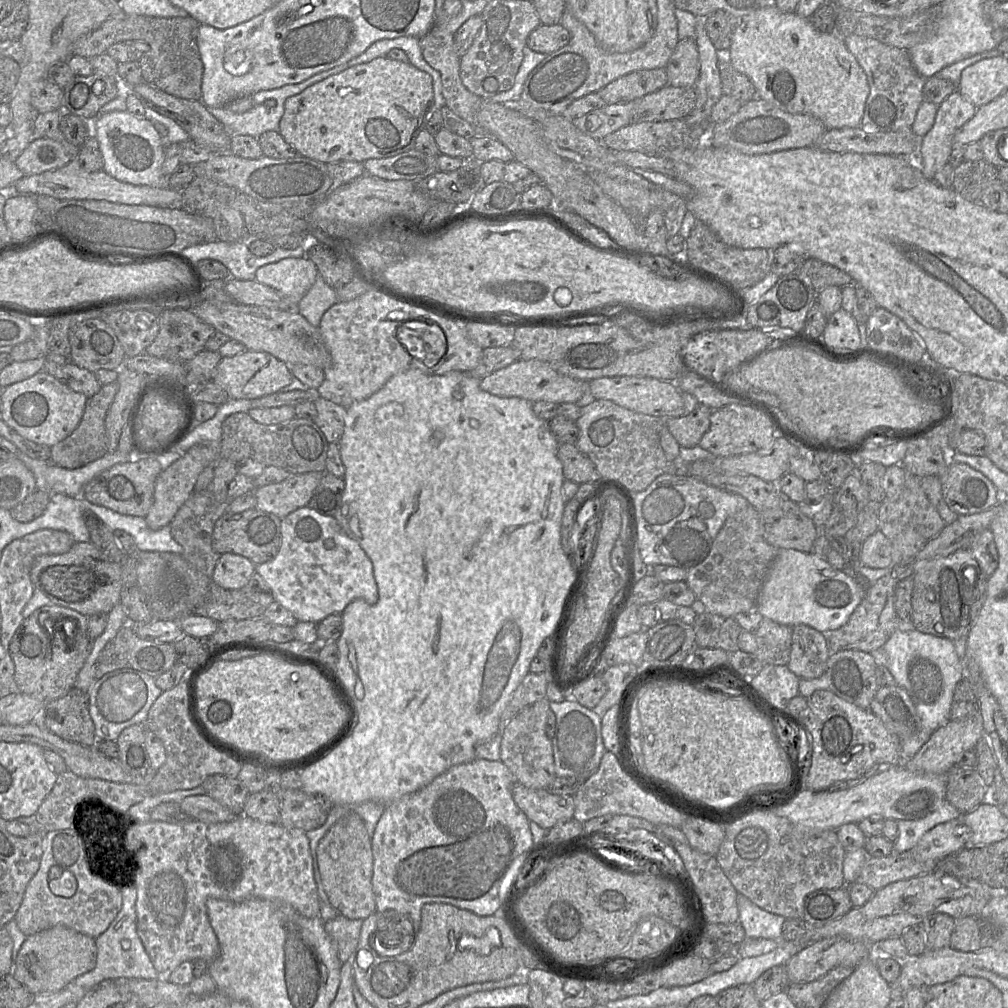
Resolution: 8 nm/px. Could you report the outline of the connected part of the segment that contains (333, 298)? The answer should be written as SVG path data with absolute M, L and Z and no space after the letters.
M318 274L315 283L297 305L297 311L312 326L319 327L324 313L338 303L336 290L328 286Z

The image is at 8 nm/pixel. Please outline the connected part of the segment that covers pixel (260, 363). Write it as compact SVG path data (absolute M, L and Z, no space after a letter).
M245 350L233 357L223 357L217 365L212 381L222 387L230 399L256 399L280 392L293 380L290 366L267 352Z

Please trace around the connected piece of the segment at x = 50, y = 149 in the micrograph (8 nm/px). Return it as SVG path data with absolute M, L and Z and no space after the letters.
M48 138L33 139L15 160L24 175L40 174L61 168L71 161L63 145Z

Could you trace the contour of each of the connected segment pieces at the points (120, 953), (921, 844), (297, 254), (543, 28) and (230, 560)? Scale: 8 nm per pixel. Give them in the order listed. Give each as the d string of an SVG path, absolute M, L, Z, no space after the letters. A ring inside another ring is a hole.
M131 883L123 886L122 907L110 923L108 929L95 939L97 947L97 963L93 970L79 976L72 983L85 989L93 989L101 982L120 977L157 979L156 971L143 943L137 933L137 891Z
M961 816L940 823L924 833L917 845L910 850L911 856L919 862L934 864L964 848L967 845L966 839L955 834L958 824L964 824Z
M217 240L187 247L180 252L195 264L204 259L218 261L229 270L231 278L252 281L255 280L256 271L260 267L285 258L302 258L305 255L305 250L306 245L295 249L276 247L271 254L257 257L250 252L248 241L225 242Z
M560 23L541 24L530 33L526 45L535 52L549 55L566 46L570 39L570 32Z
M224 553L215 565L211 580L224 589L241 590L255 573L255 567L243 556Z

